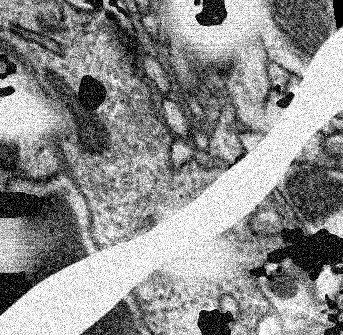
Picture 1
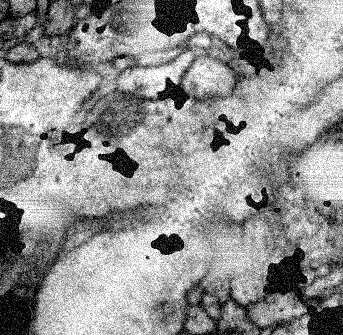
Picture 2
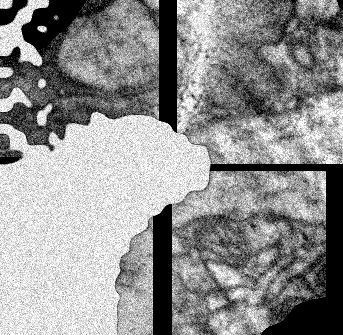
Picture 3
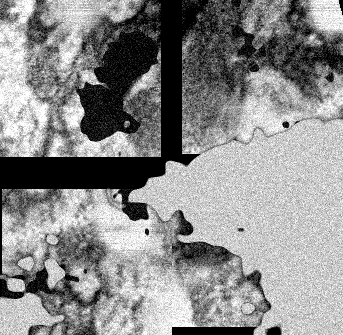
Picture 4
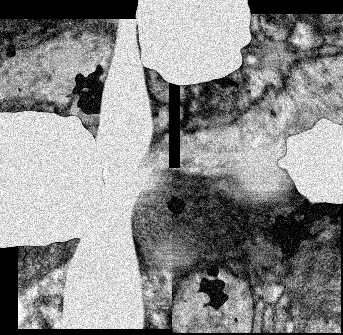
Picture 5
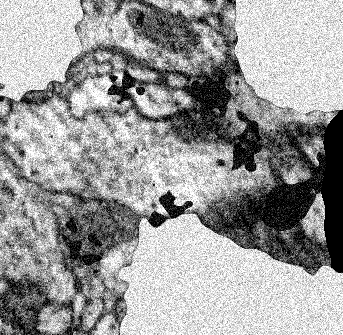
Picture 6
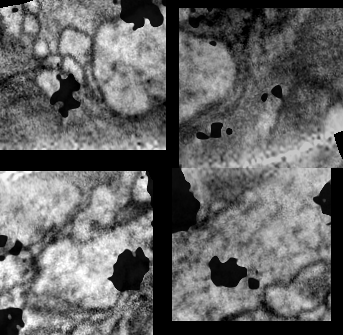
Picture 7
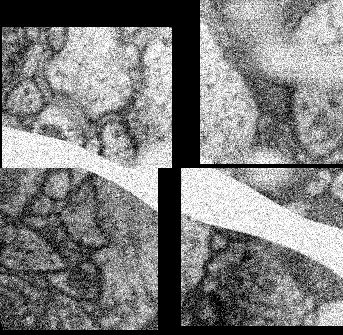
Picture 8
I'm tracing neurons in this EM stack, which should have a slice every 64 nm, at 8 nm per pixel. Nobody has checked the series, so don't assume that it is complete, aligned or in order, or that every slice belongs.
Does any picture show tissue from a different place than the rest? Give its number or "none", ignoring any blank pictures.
1

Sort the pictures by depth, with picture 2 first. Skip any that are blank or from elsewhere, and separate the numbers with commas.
2, 6, 8, 7, 4, 3, 5

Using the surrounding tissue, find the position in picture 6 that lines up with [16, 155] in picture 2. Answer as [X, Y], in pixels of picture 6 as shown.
[298, 162]

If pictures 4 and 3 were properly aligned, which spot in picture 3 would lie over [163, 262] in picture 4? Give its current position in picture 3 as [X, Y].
[249, 147]

